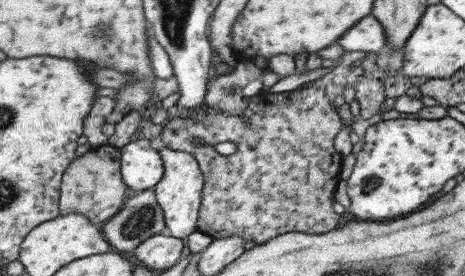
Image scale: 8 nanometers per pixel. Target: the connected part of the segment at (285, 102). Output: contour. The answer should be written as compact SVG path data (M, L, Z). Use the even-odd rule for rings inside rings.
M298 87L297 89L291 90L289 92L283 93L269 93L269 91L263 92L263 94L258 94L254 97L251 103L247 104L244 108L243 114L245 115L246 122L249 124L248 127L244 127L239 115L226 115L221 111L216 111L213 106L208 107L203 104L201 110L205 112L205 117L203 118L193 118L195 111L189 111L188 113L181 113L179 116L169 117L167 122L160 132L160 139L163 142L165 148L169 148L173 151L188 152L191 156L194 156L196 163L198 164L199 170L203 175L203 186L201 189L201 200L200 208L198 209L198 216L196 221L196 231L201 232L207 236L211 236L211 239L225 239L227 236L239 236L243 241L251 241L255 245L261 245L271 238L275 238L281 234L287 232L303 232L309 235L322 234L334 230L339 222L339 214L335 214L331 204L333 204L333 191L339 178L339 168L341 168L341 161L343 155L337 153L334 149L334 138L341 128L340 119L337 116L337 112L329 103L327 97L318 87ZM198 138L202 140L202 144L195 143L195 139ZM218 142L234 142L237 149L232 154L221 155L215 151L213 144Z

